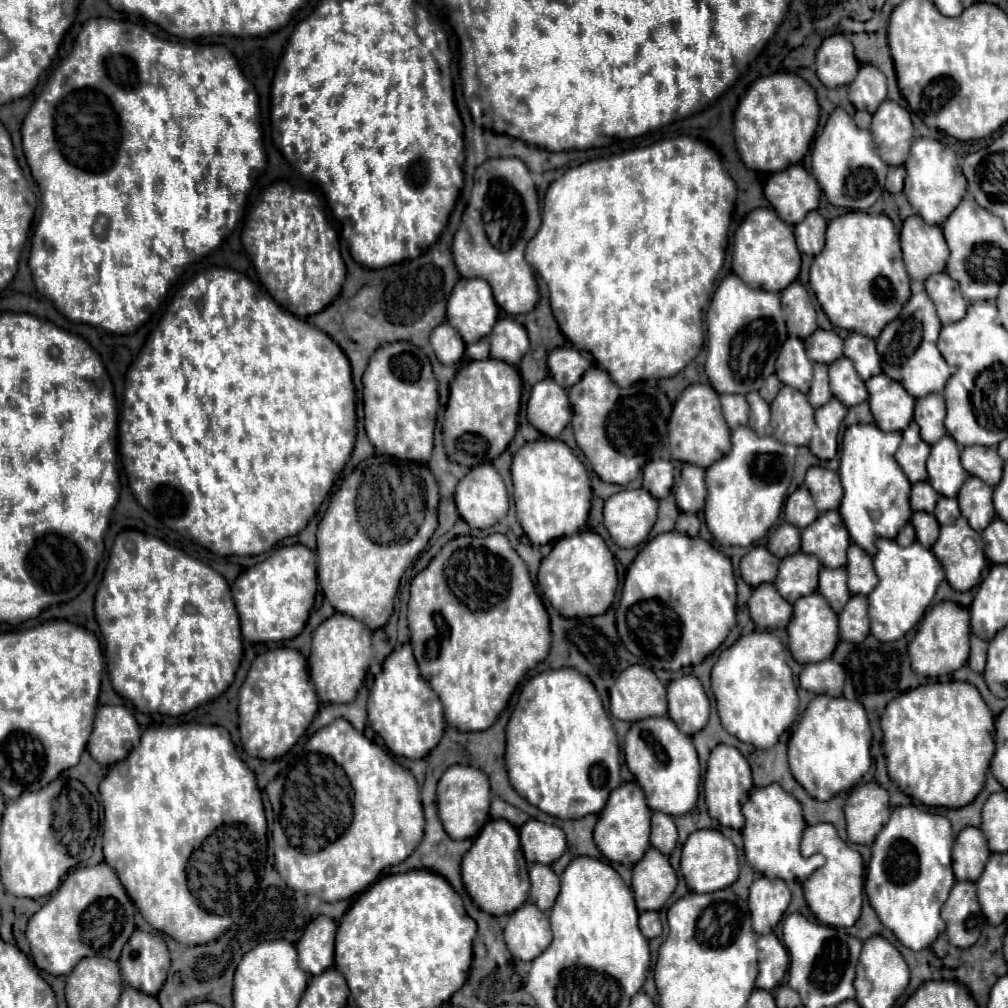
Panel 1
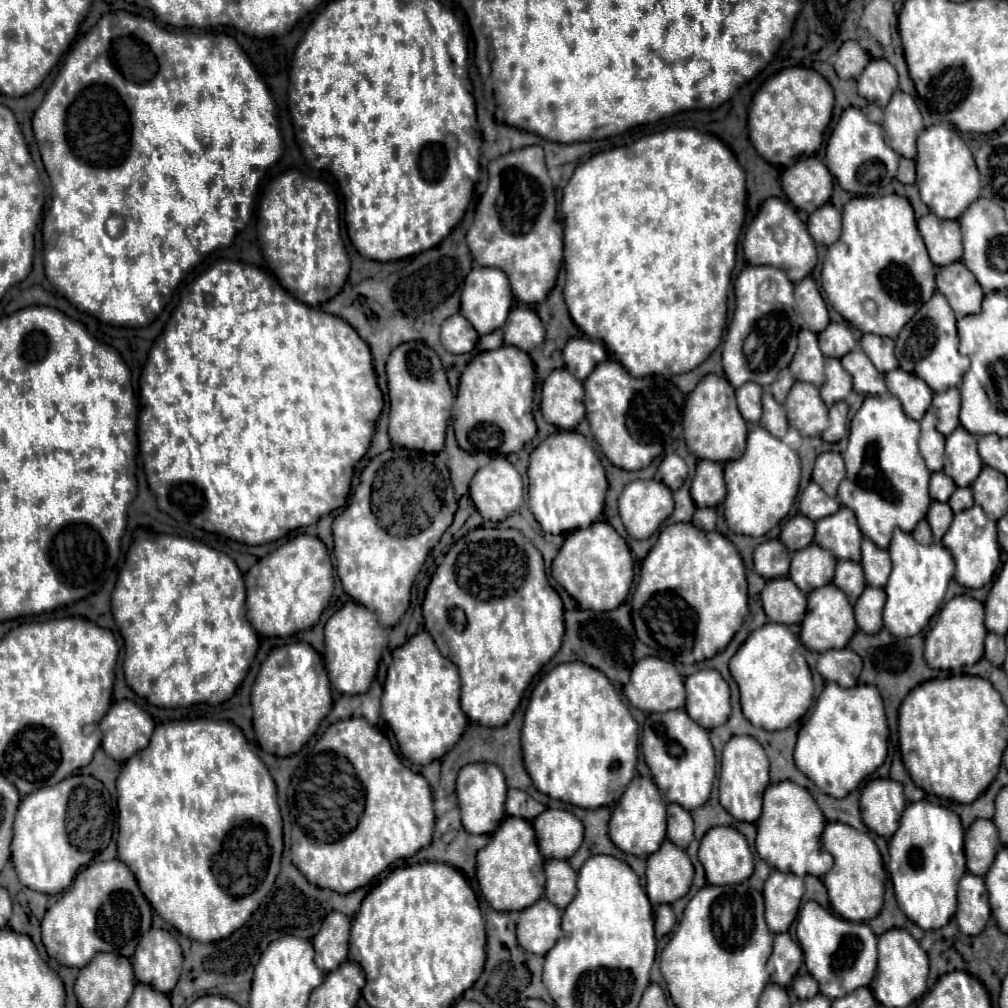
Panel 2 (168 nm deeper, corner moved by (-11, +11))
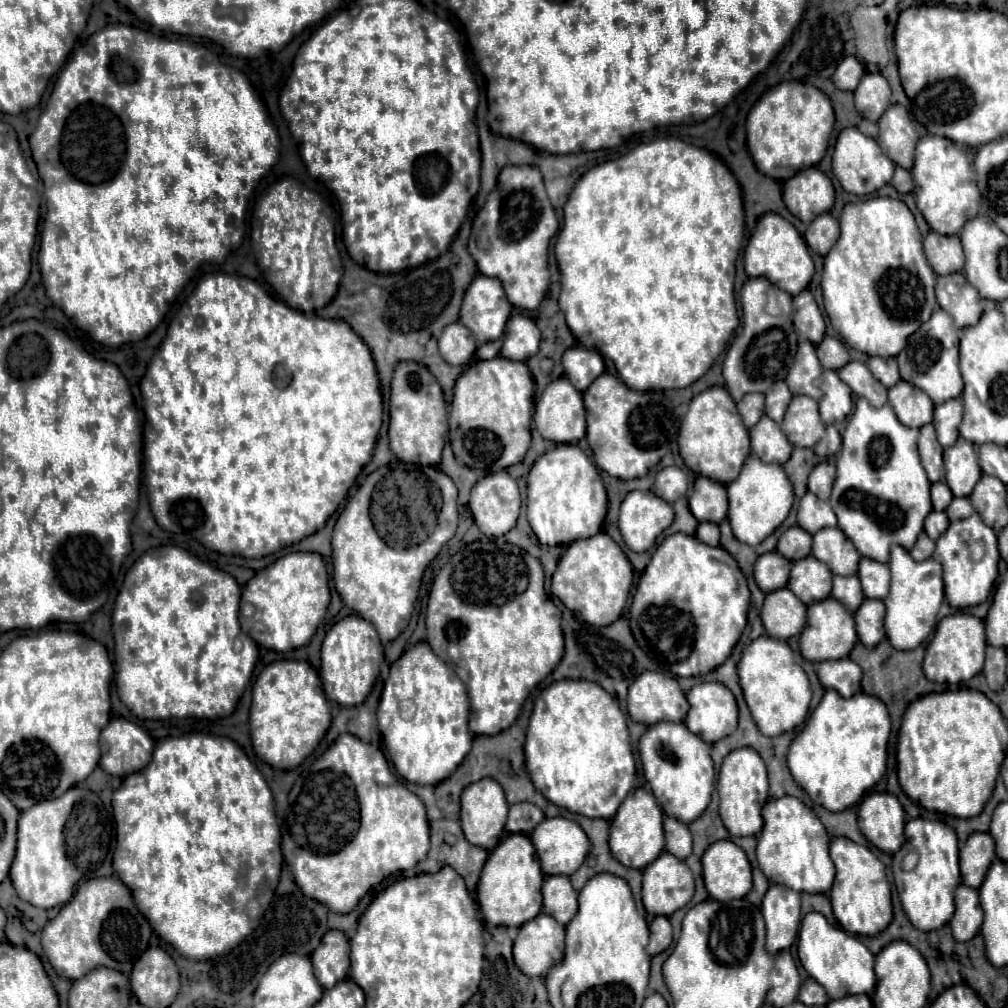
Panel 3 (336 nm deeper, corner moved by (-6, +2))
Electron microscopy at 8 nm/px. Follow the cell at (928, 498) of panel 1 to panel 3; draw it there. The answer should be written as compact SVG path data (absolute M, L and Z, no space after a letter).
M938 481L932 485L932 505L934 505L934 511L944 511L950 503L952 503L954 495L952 491L948 489L948 485L944 481Z

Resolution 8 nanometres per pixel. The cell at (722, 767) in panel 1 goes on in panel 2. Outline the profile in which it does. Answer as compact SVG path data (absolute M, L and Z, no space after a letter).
M733 736L725 744L721 756L721 778L719 778L721 806L741 822L755 822L761 816L761 796L767 784L769 784L769 760L763 746L751 736Z

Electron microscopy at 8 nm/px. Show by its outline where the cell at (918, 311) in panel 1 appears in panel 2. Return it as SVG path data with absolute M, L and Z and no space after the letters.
M933 294L933 298L915 312L915 316L905 324L903 332L895 340L895 356L899 358L899 366L905 372L921 376L921 380L925 380L933 392L961 384L961 376L969 368L969 358L961 356L957 348L959 336L955 328L955 314L941 294Z

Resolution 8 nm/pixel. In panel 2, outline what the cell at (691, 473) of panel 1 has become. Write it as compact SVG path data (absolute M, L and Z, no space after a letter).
M699 460L691 484L691 496L699 508L717 506L725 498L723 466L713 460Z

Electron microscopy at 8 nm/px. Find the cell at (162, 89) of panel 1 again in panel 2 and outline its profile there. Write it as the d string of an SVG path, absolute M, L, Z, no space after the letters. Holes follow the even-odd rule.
M123 10L103 15L91 28L91 32L69 50L53 86L33 116L33 132L41 142L41 158L53 188L53 202L43 218L45 276L53 284L53 288L75 308L93 314L101 322L119 326L151 324L159 316L163 306L171 300L171 296L187 285L185 276L196 268L195 264L201 266L201 256L206 256L205 260L217 248L232 245L237 234L236 226L247 226L251 219L256 192L267 190L264 182L267 172L265 168L269 168L283 154L283 142L275 118L275 102L263 78L257 74L251 60L233 36L205 31L169 32L147 18ZM111 214L119 214L125 220L125 228L119 238L111 238L105 232L105 220Z

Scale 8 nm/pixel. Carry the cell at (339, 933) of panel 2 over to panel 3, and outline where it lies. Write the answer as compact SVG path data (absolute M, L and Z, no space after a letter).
M328 931L316 953L310 955L314 965L314 975L324 989L332 989L338 981L348 977L350 969L350 945L342 931Z

